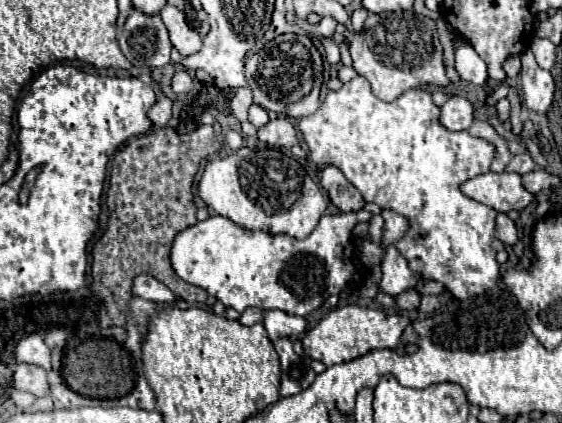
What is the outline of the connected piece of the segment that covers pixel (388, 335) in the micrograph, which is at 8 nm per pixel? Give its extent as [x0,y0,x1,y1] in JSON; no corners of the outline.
[301,304,411,366]

